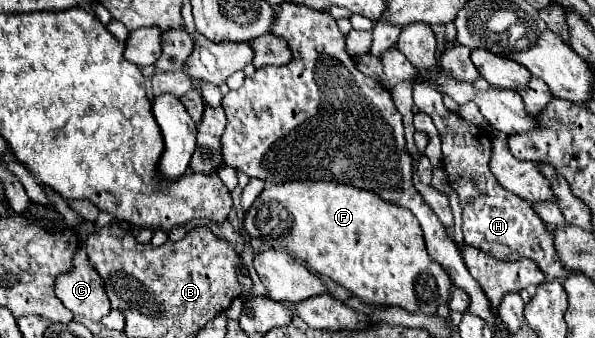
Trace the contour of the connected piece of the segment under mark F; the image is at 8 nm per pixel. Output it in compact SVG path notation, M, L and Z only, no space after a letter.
M295 180L289 184L269 186L245 212L243 228L249 238L259 238L271 248L289 250L311 270L329 276L365 302L401 306L407 312L435 314L437 306L443 304L449 296L449 274L443 272L441 264L431 260L431 256L427 254L417 218L409 210L389 204L373 196L373 192L365 192L349 184L333 184L325 180Z

